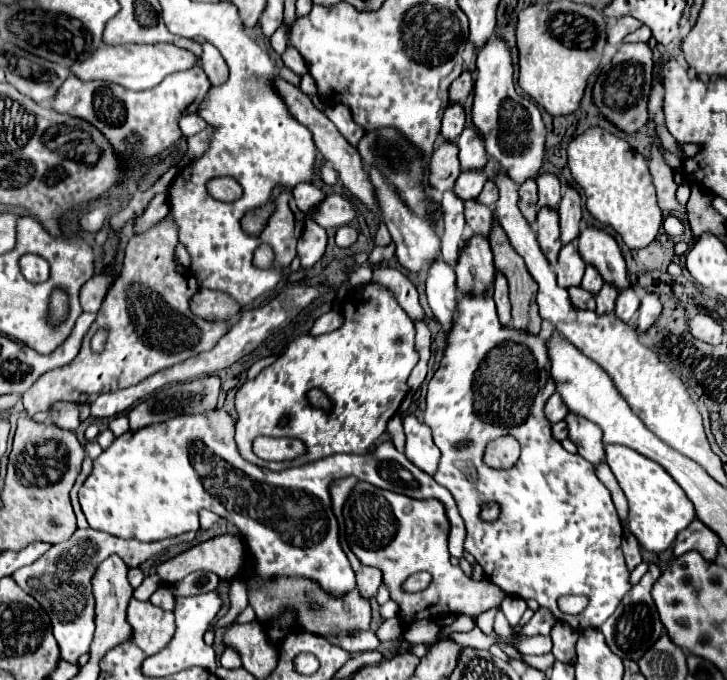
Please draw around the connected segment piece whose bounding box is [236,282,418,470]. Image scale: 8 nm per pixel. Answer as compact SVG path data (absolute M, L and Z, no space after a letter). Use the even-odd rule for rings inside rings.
M366 284L360 290L348 294L348 298L340 304L344 324L328 334L322 336L300 336L296 338L286 352L268 368L264 368L254 380L248 380L236 392L236 444L240 454L262 468L282 470L288 466L302 466L306 462L314 462L332 454L364 454L368 448L386 432L388 420L400 408L408 386L408 374L418 362L418 354L414 350L414 326L410 316L398 306L398 302L384 290L380 284ZM312 388L320 388L332 402L330 410L316 408L308 402L308 392ZM282 420L288 420L286 426L280 426ZM258 436L286 436L286 438L300 438L306 446L306 454L286 460L286 462L266 462L260 460L252 452L252 442Z

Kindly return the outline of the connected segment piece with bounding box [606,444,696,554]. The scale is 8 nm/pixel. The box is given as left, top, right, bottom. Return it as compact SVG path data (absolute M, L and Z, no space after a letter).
M606 446L606 464L612 468L612 474L616 476L620 488L628 498L628 528L638 538L640 546L656 554L670 548L678 532L682 532L696 518L694 504L688 500L678 482L660 464L642 456L636 450L630 450L628 446Z

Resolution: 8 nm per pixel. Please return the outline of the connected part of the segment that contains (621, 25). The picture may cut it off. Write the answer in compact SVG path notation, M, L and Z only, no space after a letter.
M620 18L614 26L608 26L608 40L610 44L616 44L616 42L622 42L622 38L634 30L638 30L640 24L636 18Z

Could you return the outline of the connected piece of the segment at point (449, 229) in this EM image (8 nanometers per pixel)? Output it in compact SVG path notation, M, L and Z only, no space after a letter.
M448 190L442 194L442 210L444 210L444 230L442 230L442 260L450 266L456 264L460 242L464 240L466 222L464 222L464 202Z

